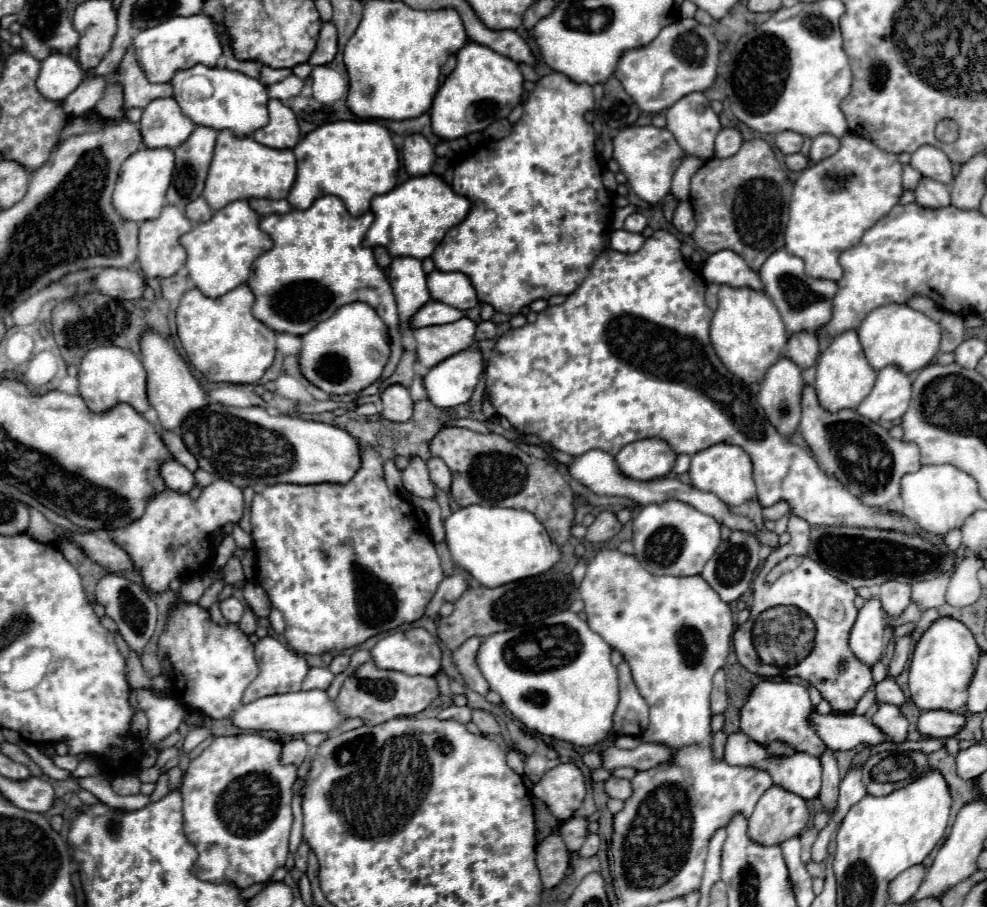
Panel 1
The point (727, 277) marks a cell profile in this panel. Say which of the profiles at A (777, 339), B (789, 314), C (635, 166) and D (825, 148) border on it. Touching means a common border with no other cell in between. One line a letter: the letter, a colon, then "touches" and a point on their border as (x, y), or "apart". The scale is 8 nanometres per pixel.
A: touches (740, 287)
B: touches (760, 280)
C: apart
D: apart

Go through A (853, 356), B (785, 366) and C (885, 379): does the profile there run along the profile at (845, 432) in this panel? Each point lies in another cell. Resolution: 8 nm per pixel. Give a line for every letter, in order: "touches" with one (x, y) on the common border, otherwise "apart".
A: touches (826, 409)
B: touches (801, 407)
C: touches (869, 419)

